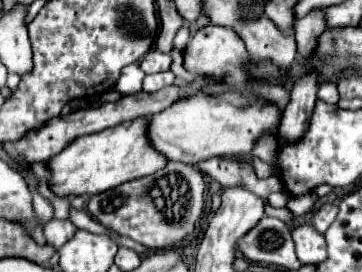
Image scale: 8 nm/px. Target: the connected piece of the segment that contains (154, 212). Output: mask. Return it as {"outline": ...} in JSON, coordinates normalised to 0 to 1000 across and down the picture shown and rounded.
{"outline":[[[464,596],[420,647],[398,647],[387,662],[331,676],[331,691],[309,691],[287,713],[254,721],[238,765],[254,801],[265,801],[309,853],[354,868],[370,890],[414,912],[448,912],[475,904],[481,890],[508,882],[530,860],[541,809],[552,801],[564,765],[558,706],[564,654],[547,618],[497,596]]]}

